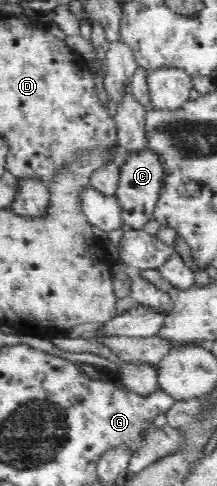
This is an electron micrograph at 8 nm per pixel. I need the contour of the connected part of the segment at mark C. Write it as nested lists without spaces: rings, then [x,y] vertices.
[[[146,148],[137,155],[129,155],[120,170],[120,181],[115,196],[122,207],[122,219],[126,227],[142,230],[142,227],[152,220],[153,213],[161,196],[165,168],[161,157],[151,149]]]

